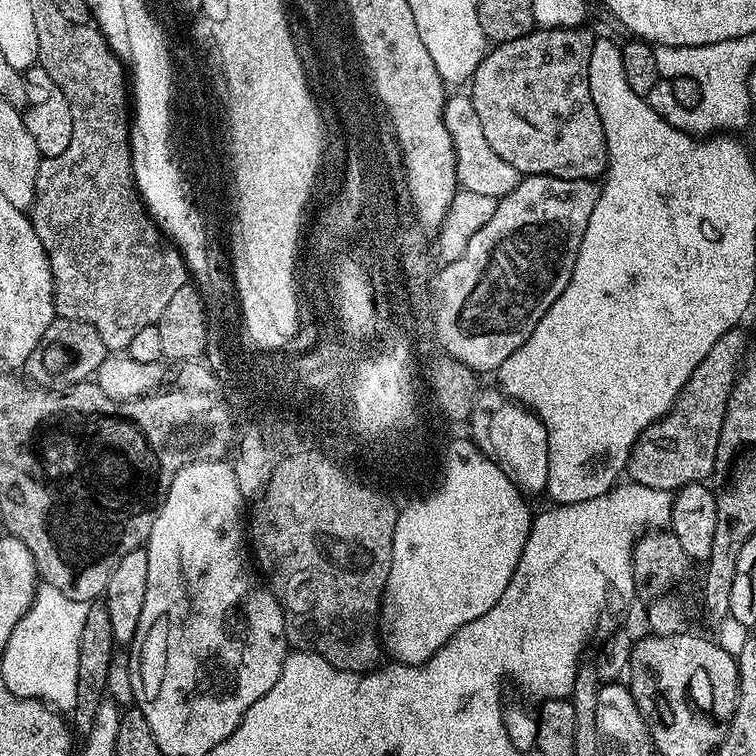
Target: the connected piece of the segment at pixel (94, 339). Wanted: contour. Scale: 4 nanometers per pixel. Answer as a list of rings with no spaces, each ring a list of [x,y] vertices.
[[[57,316],[50,326],[46,326],[44,341],[34,346],[34,354],[26,358],[22,372],[31,383],[41,388],[65,388],[67,384],[91,381],[108,355],[110,350],[106,342],[102,342],[98,330],[94,330],[90,322]]]

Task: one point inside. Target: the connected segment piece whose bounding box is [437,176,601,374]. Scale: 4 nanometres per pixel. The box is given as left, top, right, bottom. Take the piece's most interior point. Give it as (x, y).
(515, 268)

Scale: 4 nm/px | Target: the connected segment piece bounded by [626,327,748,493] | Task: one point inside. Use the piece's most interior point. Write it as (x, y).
(681, 448)

